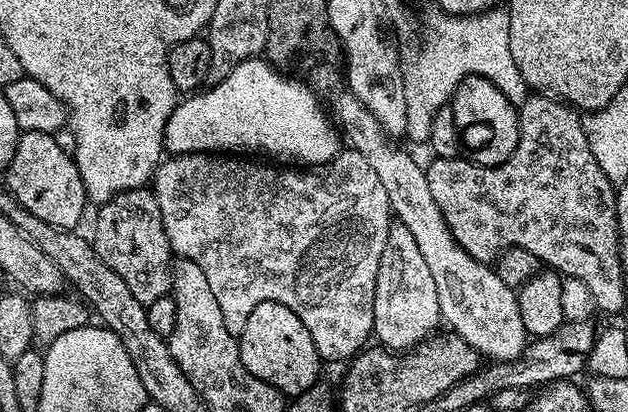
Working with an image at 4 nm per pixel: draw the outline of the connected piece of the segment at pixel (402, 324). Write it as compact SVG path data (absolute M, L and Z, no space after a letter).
M390 224L383 256L379 259L379 279L375 279L373 337L378 346L390 351L408 351L421 344L442 324L435 284L425 260L407 227Z

